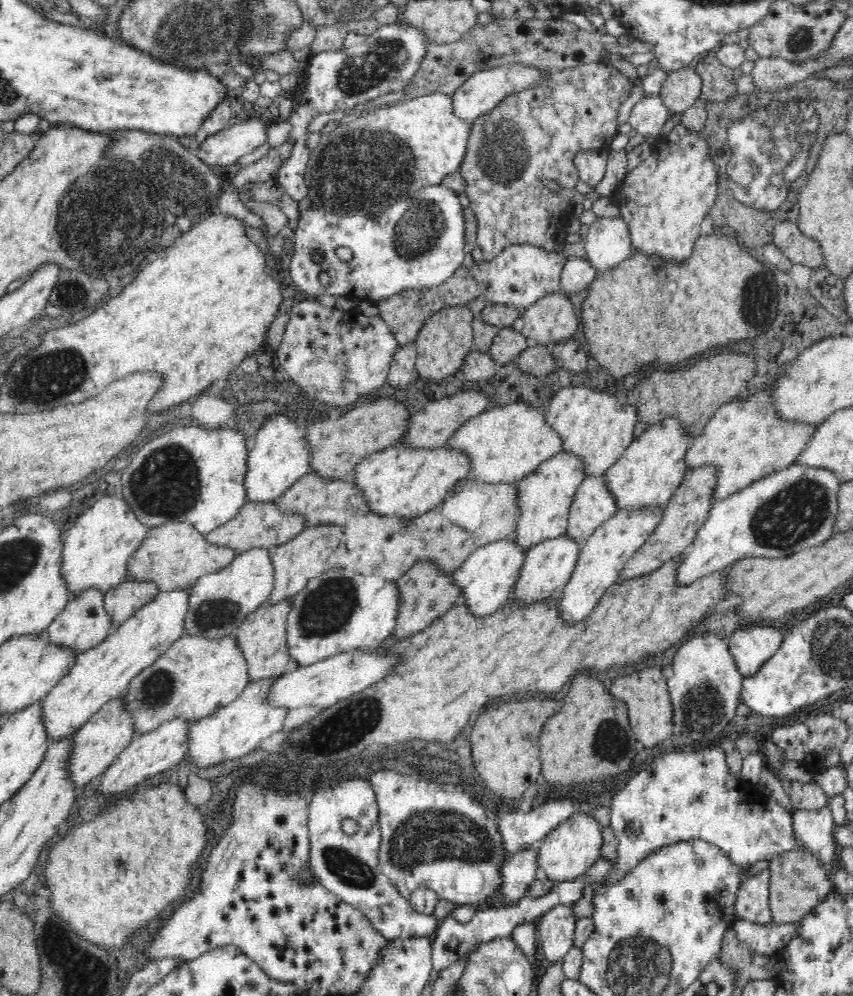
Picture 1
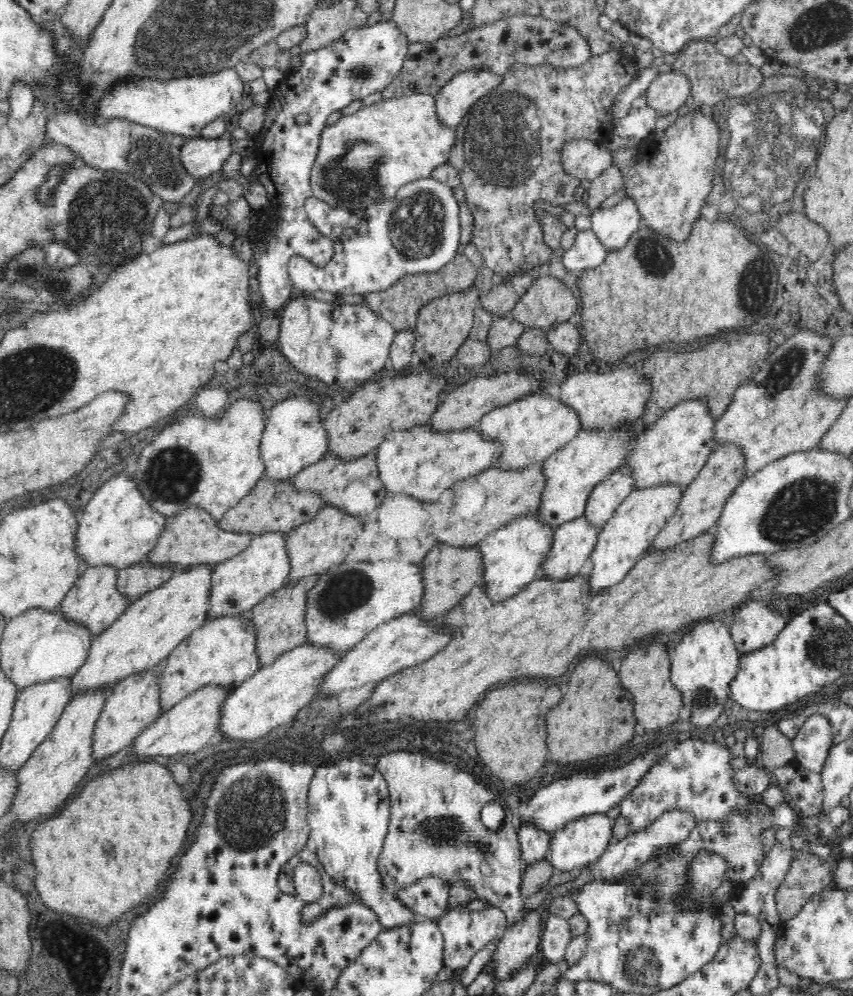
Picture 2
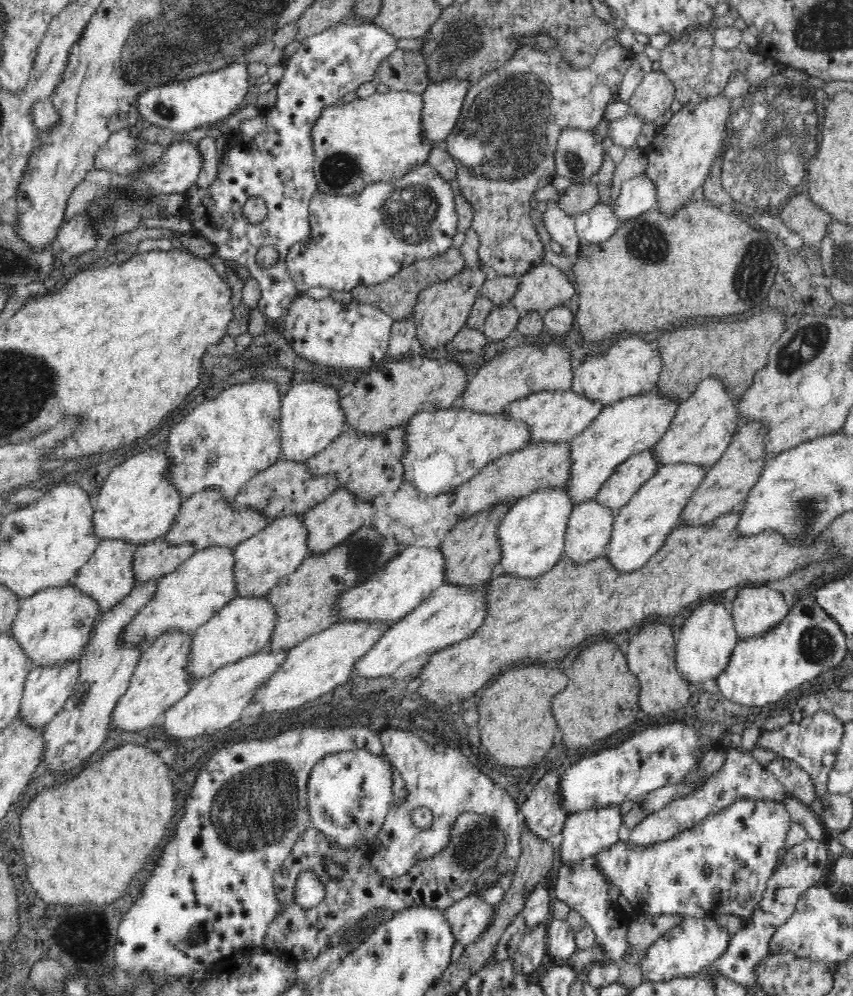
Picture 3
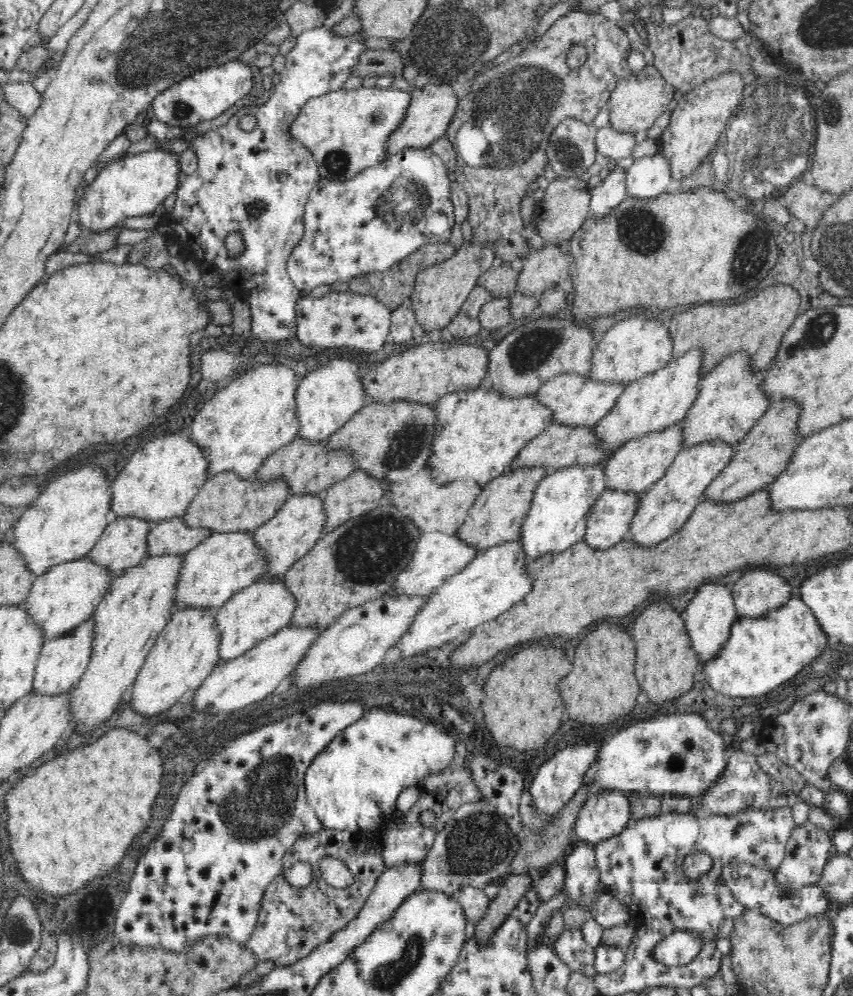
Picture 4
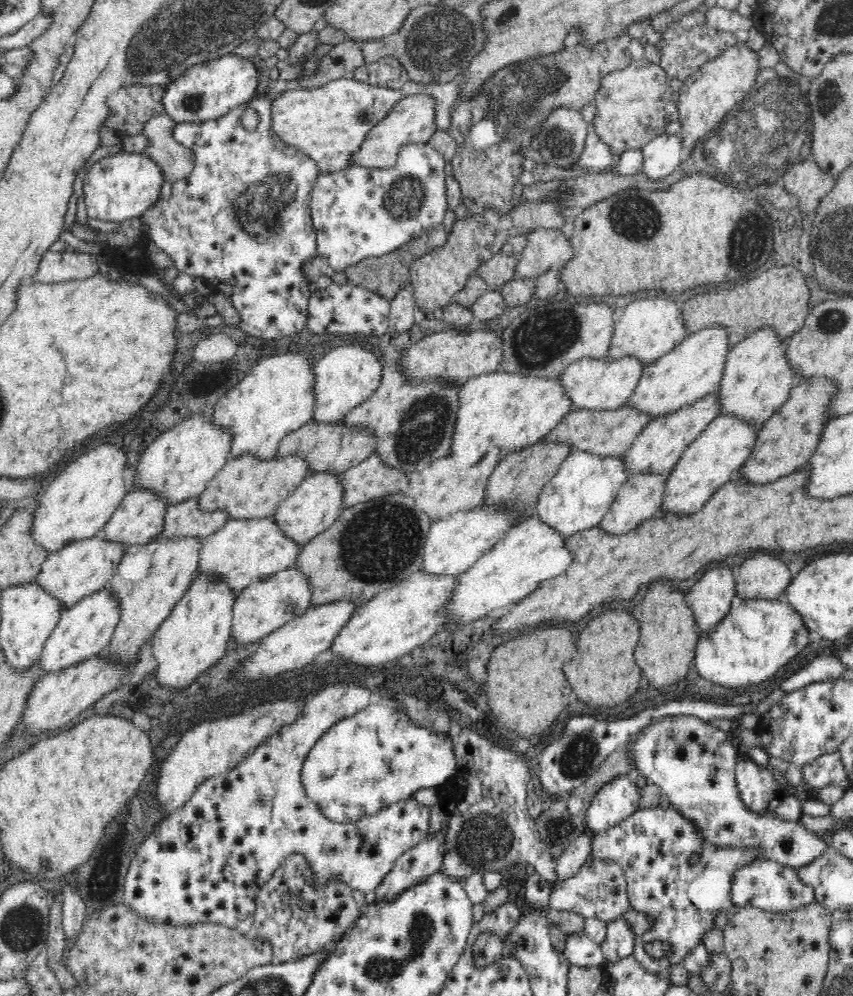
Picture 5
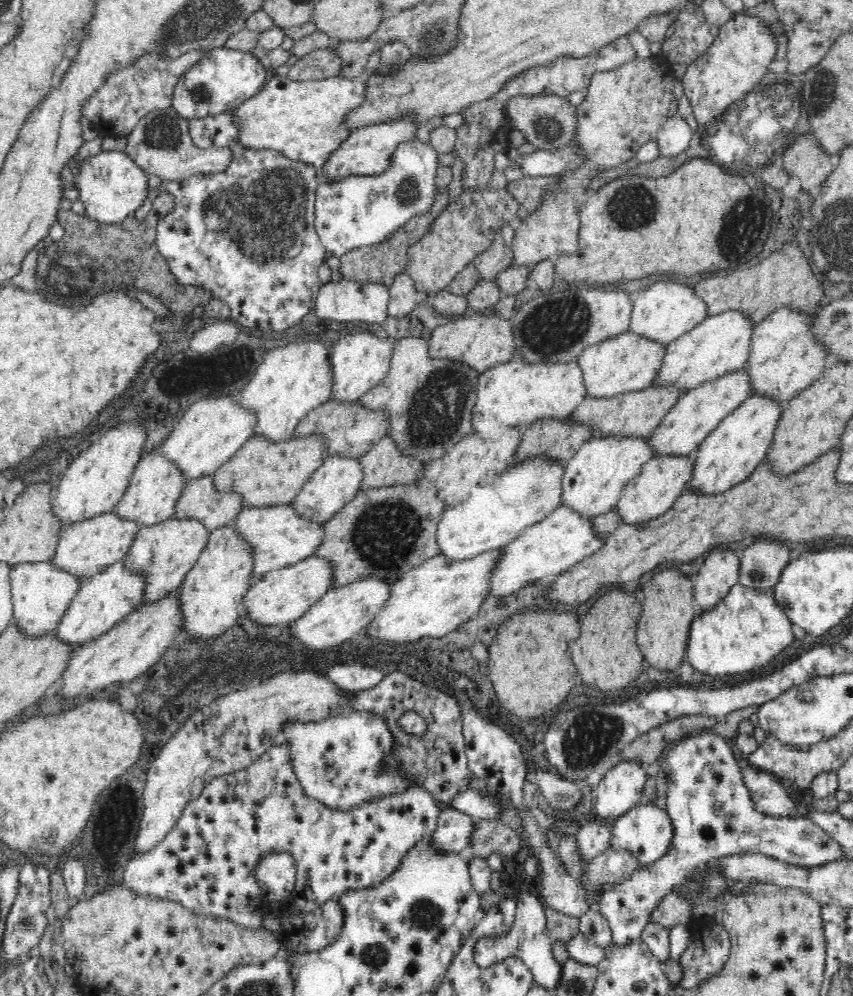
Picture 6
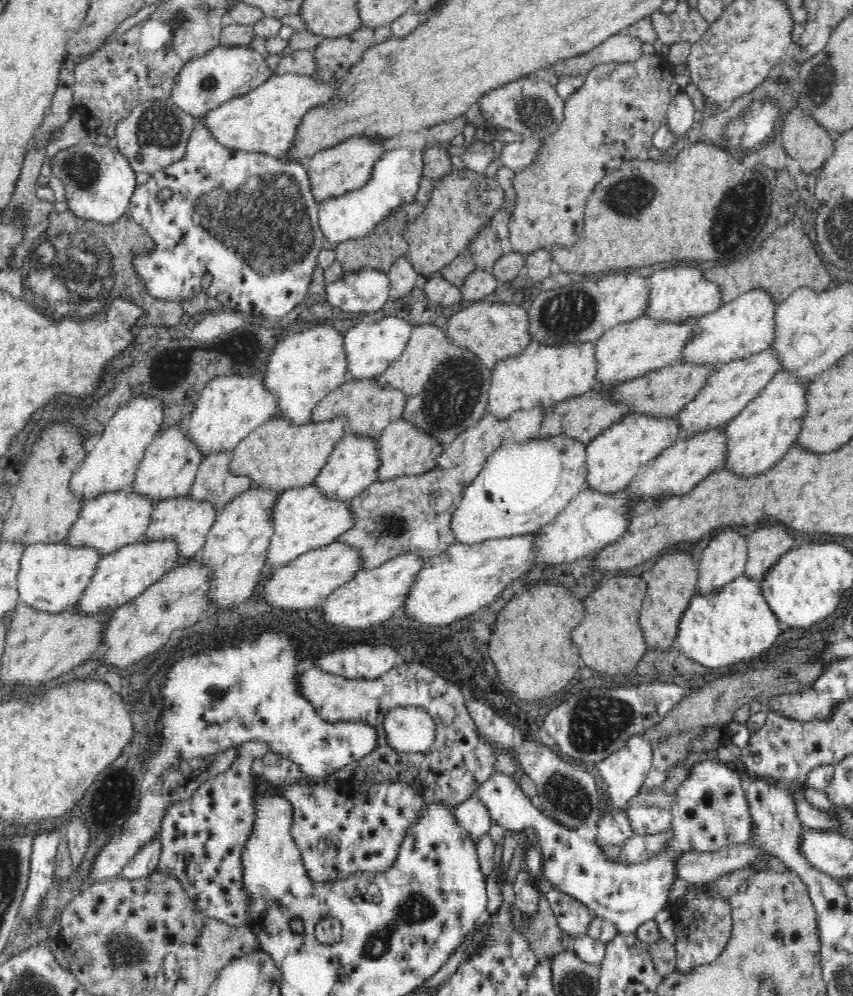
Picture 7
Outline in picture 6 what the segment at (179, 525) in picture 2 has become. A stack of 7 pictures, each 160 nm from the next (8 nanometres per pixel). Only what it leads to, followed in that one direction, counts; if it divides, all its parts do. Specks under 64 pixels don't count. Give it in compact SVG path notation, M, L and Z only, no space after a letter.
M254 433L245 445L226 464L213 474L216 488L221 492L240 492L244 504L274 506L294 502L302 486L322 466L328 456L329 442L325 434L290 437L282 442L270 442L262 433Z

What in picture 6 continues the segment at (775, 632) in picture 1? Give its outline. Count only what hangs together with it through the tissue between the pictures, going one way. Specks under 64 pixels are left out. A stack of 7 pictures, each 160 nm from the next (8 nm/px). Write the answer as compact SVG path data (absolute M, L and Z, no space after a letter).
M756 538L754 544L743 551L739 582L770 593L788 561L790 550L786 543L778 539Z

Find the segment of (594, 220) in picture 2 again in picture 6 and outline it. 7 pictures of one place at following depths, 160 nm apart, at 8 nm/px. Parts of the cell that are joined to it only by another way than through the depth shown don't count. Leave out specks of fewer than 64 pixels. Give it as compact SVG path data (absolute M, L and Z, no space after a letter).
M680 113L667 118L658 131L654 144L662 155L678 155L693 138L686 117Z

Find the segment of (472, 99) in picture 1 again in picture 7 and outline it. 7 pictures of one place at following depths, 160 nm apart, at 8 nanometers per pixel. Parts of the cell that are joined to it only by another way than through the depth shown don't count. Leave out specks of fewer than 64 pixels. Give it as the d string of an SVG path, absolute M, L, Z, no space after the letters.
M352 136L352 138L344 140L338 146L322 150L322 152L317 152L317 154L311 156L305 165L309 178L310 192L314 200L319 205L320 202L326 202L330 198L339 198L346 192L362 188L362 185L366 184L374 162L384 152L386 152L386 149L384 149L382 142L369 140L365 136Z

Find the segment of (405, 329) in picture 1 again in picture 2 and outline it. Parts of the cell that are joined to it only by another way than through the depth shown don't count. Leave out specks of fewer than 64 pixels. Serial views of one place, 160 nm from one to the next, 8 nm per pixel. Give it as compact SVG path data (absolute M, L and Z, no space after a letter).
M436 271L430 274L414 273L401 276L386 290L367 292L364 293L363 296L365 303L368 304L372 310L380 312L382 308L385 308L385 311L382 311L380 315L392 323L394 330L404 330L414 328L419 308L423 304L426 304L434 297L448 293L448 290L450 290L450 286L444 282L444 278Z

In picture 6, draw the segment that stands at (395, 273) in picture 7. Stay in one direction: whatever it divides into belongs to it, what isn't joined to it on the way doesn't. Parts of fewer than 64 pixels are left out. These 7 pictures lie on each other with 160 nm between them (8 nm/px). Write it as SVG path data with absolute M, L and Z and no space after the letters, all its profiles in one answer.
M405 270L396 273L389 287L387 314L394 318L408 316L416 305L416 285Z

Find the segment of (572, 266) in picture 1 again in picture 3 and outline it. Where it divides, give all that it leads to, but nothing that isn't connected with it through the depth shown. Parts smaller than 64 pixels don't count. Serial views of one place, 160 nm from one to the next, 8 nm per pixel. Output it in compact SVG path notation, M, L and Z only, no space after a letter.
M599 200L590 210L575 218L575 225L579 233L579 244L584 246L608 240L616 233L619 220L613 204L604 204Z

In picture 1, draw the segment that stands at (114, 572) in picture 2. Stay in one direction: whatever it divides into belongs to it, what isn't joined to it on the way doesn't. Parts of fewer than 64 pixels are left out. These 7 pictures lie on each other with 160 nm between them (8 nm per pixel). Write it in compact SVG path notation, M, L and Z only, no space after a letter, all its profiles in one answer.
M98 587L82 589L79 593L72 596L46 629L50 641L74 647L78 654L103 641L114 628L112 624L114 619L112 619L112 615L106 609L104 596L105 593L102 592L102 589L98 589Z

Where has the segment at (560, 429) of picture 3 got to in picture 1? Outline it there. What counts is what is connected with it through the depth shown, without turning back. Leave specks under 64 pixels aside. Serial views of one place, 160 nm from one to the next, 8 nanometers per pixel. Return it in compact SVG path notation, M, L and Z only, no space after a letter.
M512 402L505 406L485 410L478 416L468 419L446 446L461 448L473 458L473 472L470 476L472 479L498 484L514 483L522 480L526 475L534 472L542 462L563 452L565 450L565 440L550 423L546 423L545 408L532 406L528 402Z

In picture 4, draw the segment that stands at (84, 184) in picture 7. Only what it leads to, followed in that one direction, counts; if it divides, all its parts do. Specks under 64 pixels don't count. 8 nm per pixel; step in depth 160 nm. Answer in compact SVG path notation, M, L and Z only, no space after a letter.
M159 148L129 154L108 164L96 174L96 178L84 188L75 217L83 230L101 233L115 228L127 218L153 213L158 204L162 204L166 197L175 192L179 176L177 155L172 152Z

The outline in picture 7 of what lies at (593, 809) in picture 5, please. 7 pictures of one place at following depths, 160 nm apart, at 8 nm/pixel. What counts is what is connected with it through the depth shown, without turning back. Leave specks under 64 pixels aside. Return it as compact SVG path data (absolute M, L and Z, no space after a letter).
M636 733L629 736L626 742L611 752L604 760L596 764L594 770L597 772L598 779L604 784L607 797L606 801L611 805L612 810L624 810L629 804L633 803L639 791L642 791L644 779L650 772L653 765L653 746L652 741L644 733Z

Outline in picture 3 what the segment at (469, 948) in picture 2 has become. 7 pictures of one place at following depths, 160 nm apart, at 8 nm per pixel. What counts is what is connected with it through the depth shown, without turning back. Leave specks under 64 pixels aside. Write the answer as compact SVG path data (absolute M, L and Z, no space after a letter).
M475 892L459 898L450 908L446 908L445 915L453 925L458 943L465 947L478 940L492 922L493 908L484 902L480 893Z

